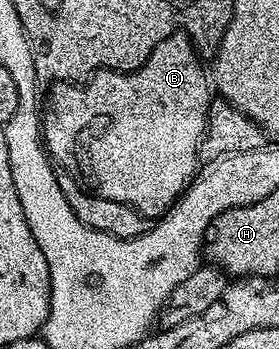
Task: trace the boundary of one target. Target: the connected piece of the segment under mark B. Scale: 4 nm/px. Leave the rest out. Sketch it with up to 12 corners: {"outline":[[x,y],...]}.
{"outline":[[186,33],[56,81],[43,145],[150,220],[196,177],[213,86]]}

